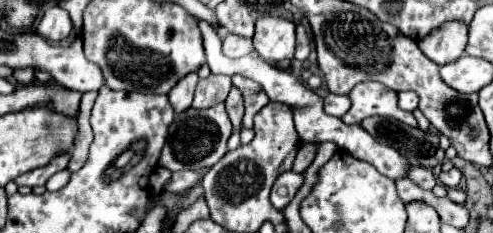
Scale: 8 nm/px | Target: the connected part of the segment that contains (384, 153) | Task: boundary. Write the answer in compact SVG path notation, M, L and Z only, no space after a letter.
M199 21L199 27L201 27L201 33L203 33L203 45L205 45L205 53L207 53L207 65L211 67L211 71L213 73L223 73L223 75L229 75L229 77L243 75L243 77L259 83L265 89L265 93L269 95L271 101L293 105L295 107L293 117L295 117L297 133L299 133L299 137L301 137L303 143L309 143L309 141L317 141L317 143L321 143L321 141L333 141L333 143L339 145L339 149L345 149L353 157L375 165L379 173L383 173L383 175L387 175L391 179L409 177L411 163L409 163L409 159L403 153L397 153L397 149L391 147L391 145L383 145L383 143L375 141L369 133L365 133L365 129L361 125L353 125L351 127L351 125L345 125L337 117L325 115L325 111L323 111L323 99L319 95L315 95L311 89L307 89L303 85L303 81L297 79L293 73L277 71L267 61L263 61L259 55L247 55L245 65L241 61L233 61L233 59L225 57L221 53L221 37L217 35L217 31L209 23L205 23L205 21Z

